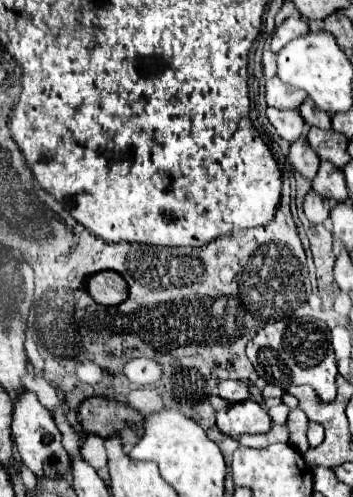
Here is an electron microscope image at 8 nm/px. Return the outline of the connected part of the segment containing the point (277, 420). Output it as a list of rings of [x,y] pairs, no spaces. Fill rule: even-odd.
[[[285,404],[273,406],[273,408],[269,408],[269,416],[271,416],[273,424],[285,424],[287,416],[289,416],[289,408]]]

